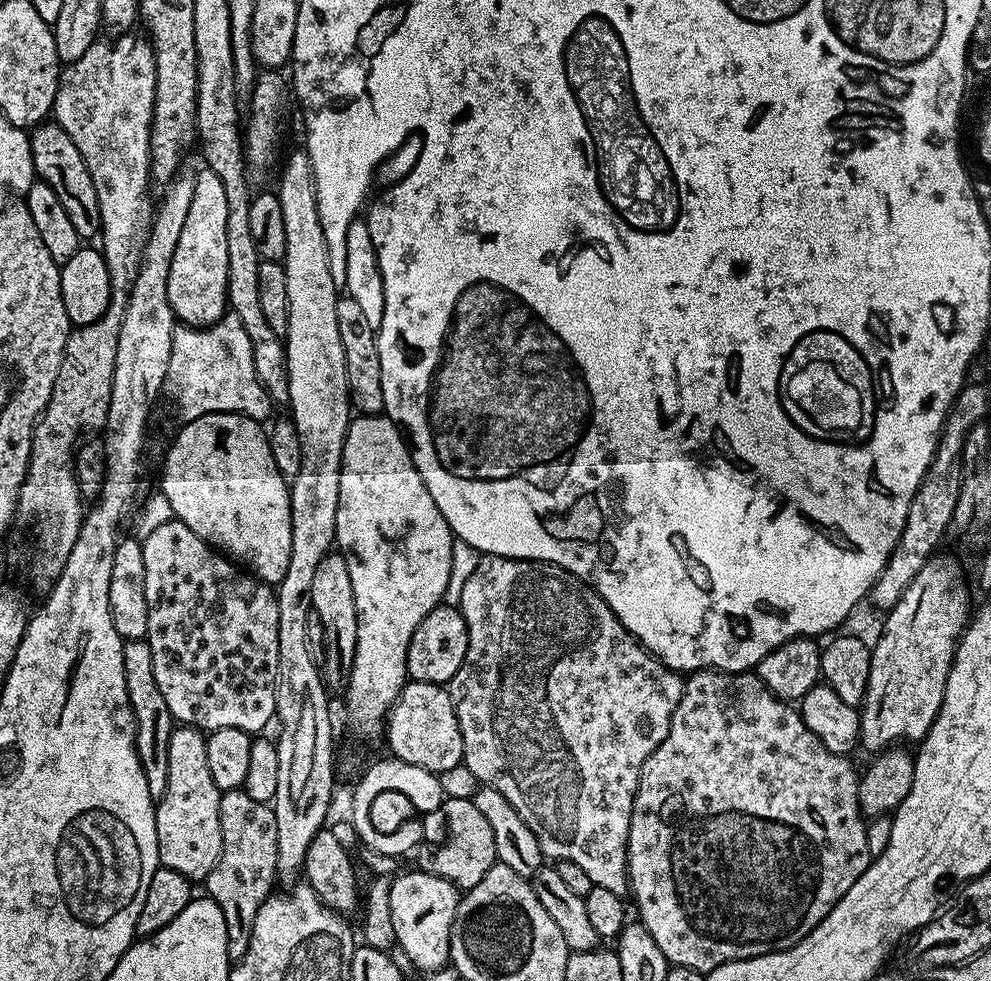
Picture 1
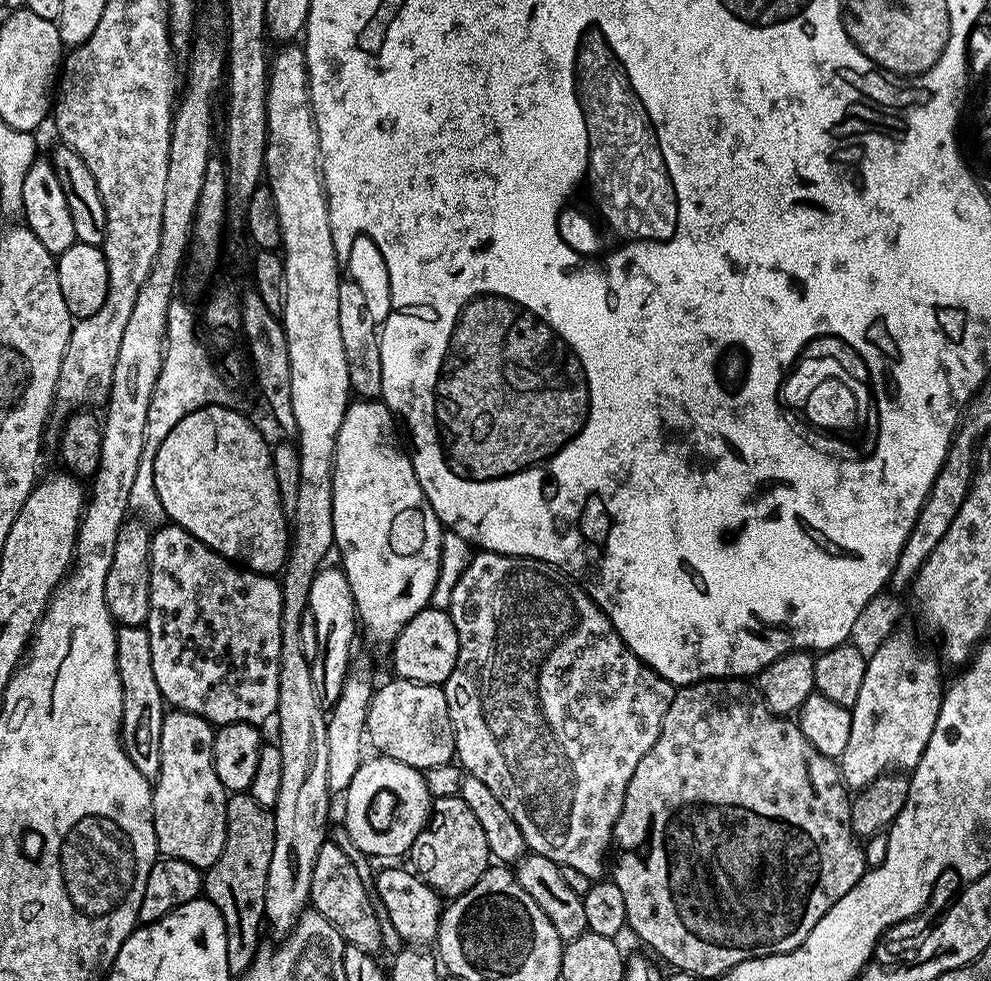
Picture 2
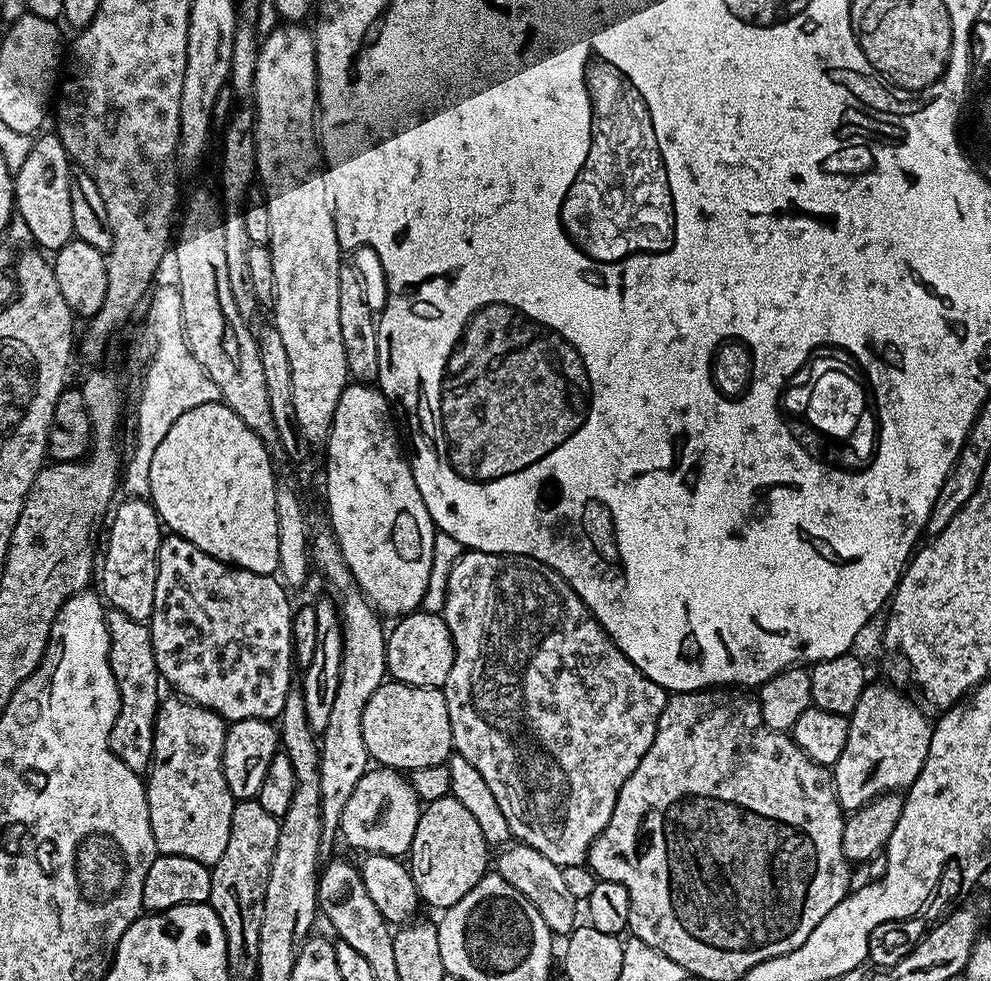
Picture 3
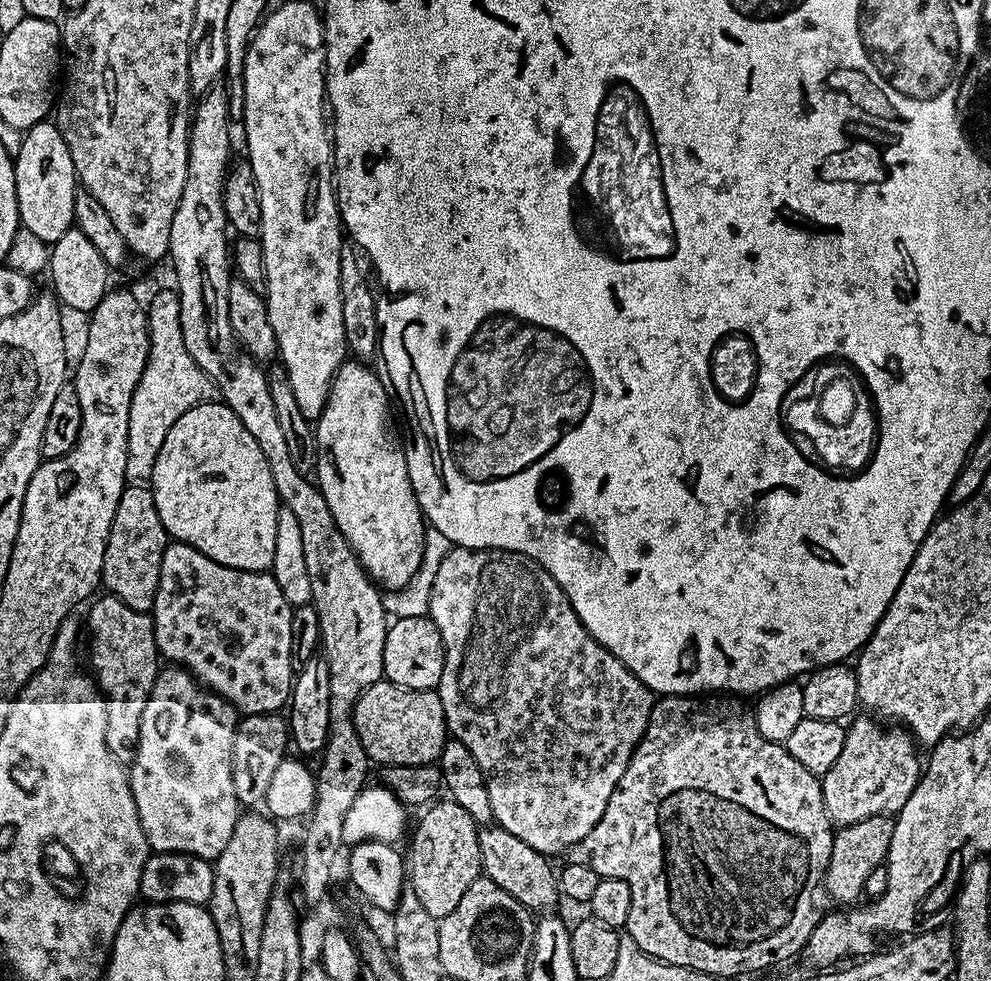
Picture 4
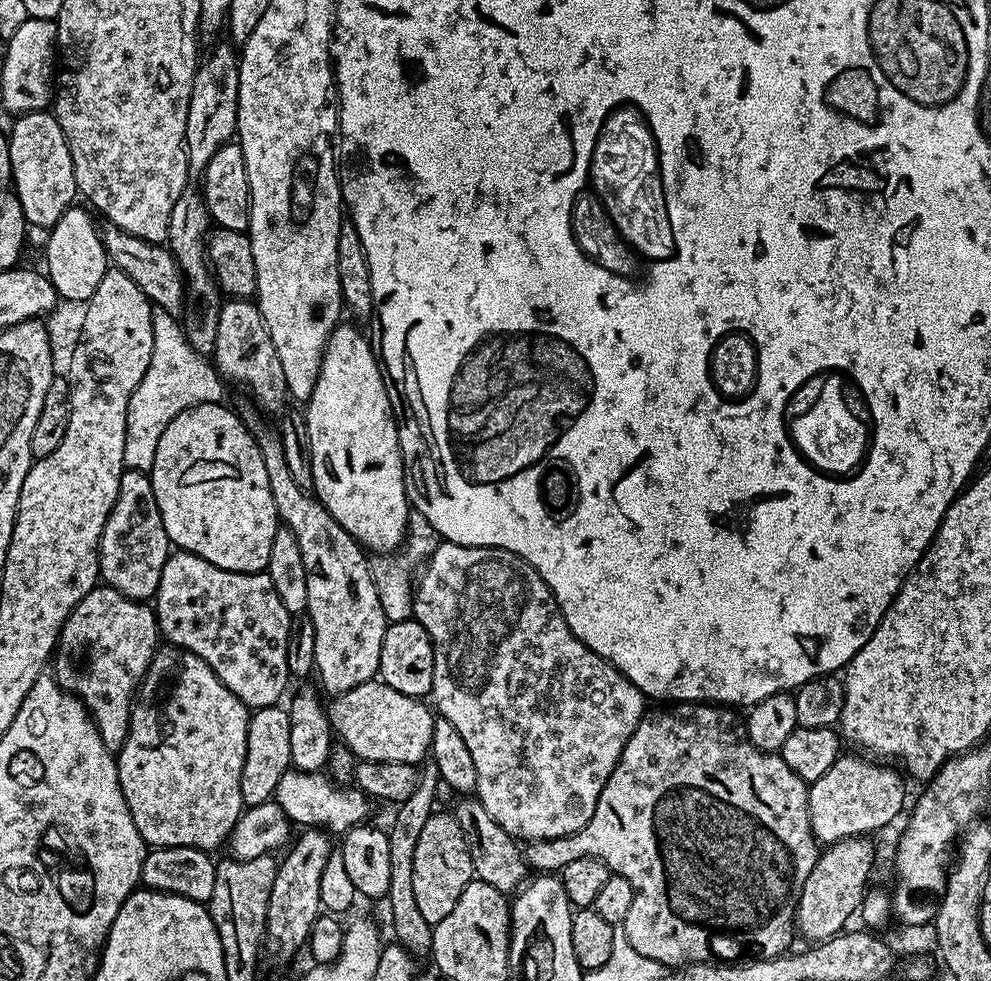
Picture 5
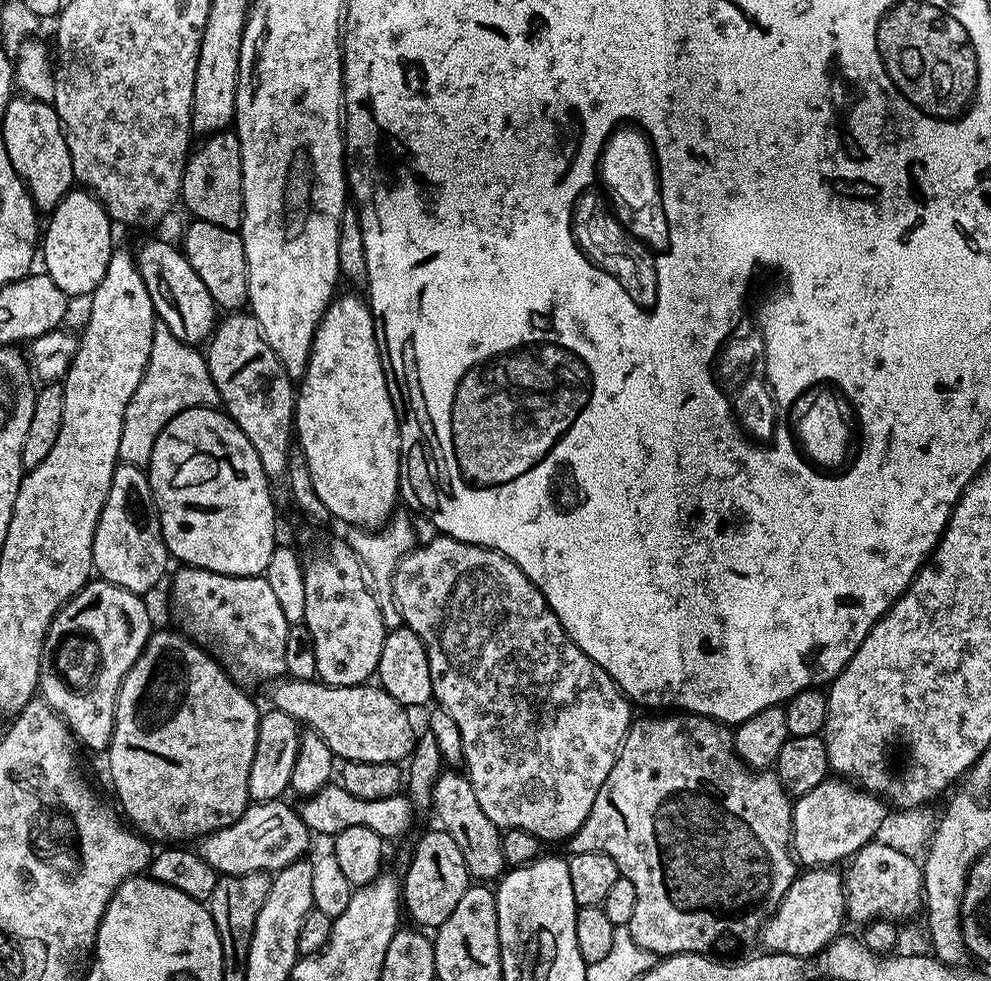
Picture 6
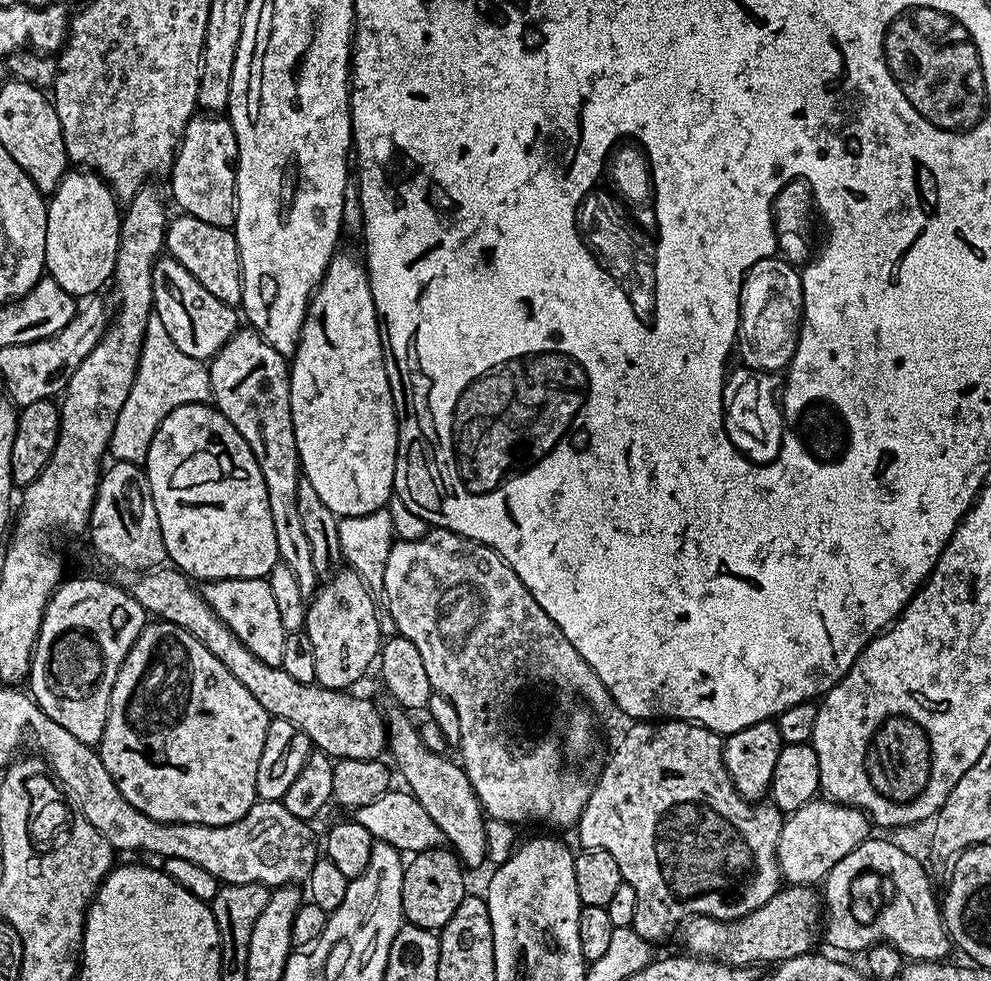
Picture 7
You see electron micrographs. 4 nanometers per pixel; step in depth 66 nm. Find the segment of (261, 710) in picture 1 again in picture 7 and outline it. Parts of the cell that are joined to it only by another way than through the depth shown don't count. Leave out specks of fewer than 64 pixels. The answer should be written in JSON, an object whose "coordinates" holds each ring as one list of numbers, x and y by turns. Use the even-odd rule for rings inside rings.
{"coordinates":[[267,579,214,580,205,583,202,591,214,614,218,614,218,618,222,618,222,622,226,622,226,626,230,626,234,634,238,634,242,646,246,646,246,650,250,650,254,658,260,658,271,668,280,667,286,633]]}

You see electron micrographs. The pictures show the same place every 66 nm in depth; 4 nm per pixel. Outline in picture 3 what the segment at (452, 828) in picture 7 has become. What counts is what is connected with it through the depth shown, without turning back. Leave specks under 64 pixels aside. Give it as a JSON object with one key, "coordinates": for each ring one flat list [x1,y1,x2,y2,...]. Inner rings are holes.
{"coordinates":[[519,842,509,843,507,846,501,847,499,852,500,857,497,860,495,857,494,860,494,871,502,878,506,878,506,882,510,882,514,886,514,890,526,894,526,898,532,903,534,910,538,910,538,914,542,914,542,922,546,922,546,926,553,934,571,932,577,923,578,901,574,899,570,894,570,889,565,885,560,865,550,862,550,858,546,858,546,854,538,854,538,850]]}

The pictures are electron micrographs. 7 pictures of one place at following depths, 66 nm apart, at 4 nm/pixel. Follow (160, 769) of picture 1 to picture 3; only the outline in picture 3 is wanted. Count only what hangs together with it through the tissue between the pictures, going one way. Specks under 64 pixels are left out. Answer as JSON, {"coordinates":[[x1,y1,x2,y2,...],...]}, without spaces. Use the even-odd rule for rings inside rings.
{"coordinates":[[115,610,109,611,106,619,110,634,108,661,120,695,120,713,110,730,110,750,122,758,130,770,144,774,152,762,154,722,162,699,162,681,156,669,152,634,145,621,126,618,126,614]]}

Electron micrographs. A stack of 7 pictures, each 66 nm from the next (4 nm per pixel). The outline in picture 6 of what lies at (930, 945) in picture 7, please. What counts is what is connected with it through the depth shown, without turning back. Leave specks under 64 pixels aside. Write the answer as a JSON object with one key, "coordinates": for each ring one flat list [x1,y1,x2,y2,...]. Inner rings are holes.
{"coordinates":[[873,842,858,849,848,866,843,879,847,893,847,915,851,919,853,916,863,922,900,922,903,916,912,916,916,911,921,911,924,873,913,857]]}

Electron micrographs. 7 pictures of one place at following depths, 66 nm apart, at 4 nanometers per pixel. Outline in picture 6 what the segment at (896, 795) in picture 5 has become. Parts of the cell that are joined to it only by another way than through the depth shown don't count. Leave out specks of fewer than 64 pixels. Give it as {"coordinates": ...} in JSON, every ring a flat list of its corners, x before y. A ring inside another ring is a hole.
{"coordinates":[[825,778,814,790,799,797,792,805,792,851,804,866,836,866,839,860,847,861,856,851,875,841,884,824,886,804,881,797,861,790,840,778]]}

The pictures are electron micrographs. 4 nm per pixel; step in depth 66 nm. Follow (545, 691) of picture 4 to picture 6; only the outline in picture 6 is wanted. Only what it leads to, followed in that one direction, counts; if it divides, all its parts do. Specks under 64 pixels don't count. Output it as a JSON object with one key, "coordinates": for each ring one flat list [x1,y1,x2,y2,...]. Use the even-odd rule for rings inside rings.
{"coordinates":[[433,535,433,540,423,548,417,546,407,552,392,575,392,596,400,611,400,619,407,627,422,638,426,646,426,654,430,662,430,682,435,703,444,708,450,718,458,726,458,734,462,734,462,750,464,751,463,767,466,769,468,781,472,784,474,798,478,798,478,806,482,806,482,814,490,818,497,828,507,830,517,828,526,830,537,836,542,842,548,840,567,841,586,822,590,814,590,806,594,806,594,798,598,798,598,790,602,790,602,782,606,782,606,774,614,770,614,762,620,753,620,744,626,738,628,727,634,719,633,705,621,688,566,634,562,622,554,614,554,610,546,602,546,598,522,574,522,570,510,558,492,548,483,548,480,544,467,544,452,536]]}

